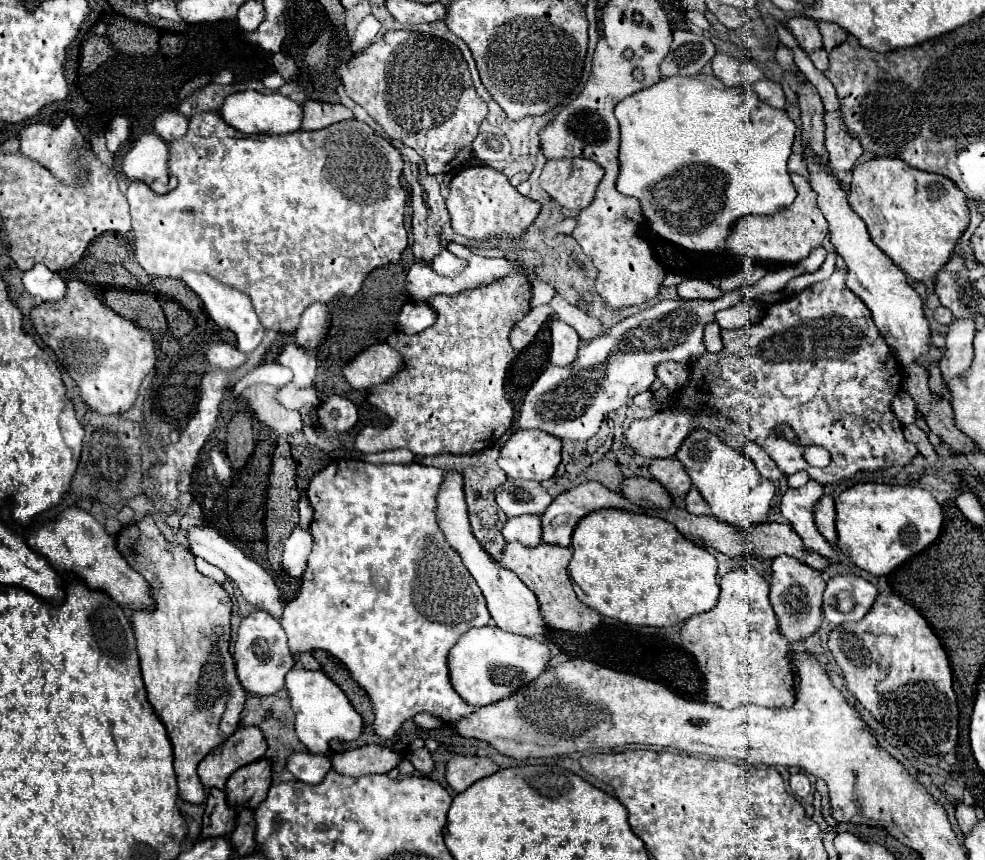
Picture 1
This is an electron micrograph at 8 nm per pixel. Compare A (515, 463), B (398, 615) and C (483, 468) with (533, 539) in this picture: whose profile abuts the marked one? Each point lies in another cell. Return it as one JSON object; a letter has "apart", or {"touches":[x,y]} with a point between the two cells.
{"A":"apart","B":"apart","C":{"touches":[501,530]}}

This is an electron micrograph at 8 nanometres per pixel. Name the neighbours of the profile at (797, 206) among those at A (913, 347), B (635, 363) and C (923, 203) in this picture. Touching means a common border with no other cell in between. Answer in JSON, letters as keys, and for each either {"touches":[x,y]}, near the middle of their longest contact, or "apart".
{"A":{"touches":[818,205]},"B":{"touches":[802,259]},"C":"apart"}

